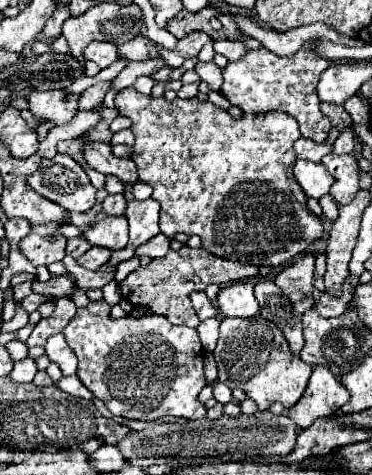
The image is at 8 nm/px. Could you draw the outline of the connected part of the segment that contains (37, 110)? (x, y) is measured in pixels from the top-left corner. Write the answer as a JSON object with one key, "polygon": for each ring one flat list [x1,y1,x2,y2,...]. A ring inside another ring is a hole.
{"polygon":[[31,89,27,95,29,109,33,115,43,117,45,121,57,125,67,125,79,107,81,95,69,93,65,89,49,89,49,91,39,91]]}

